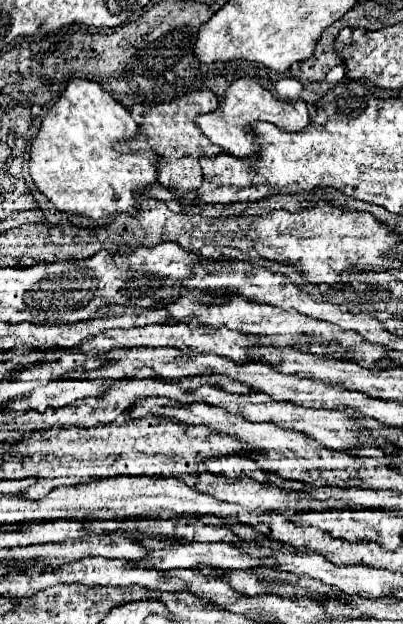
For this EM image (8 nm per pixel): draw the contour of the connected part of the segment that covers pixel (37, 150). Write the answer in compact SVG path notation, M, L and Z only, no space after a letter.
M74 78L50 108L32 140L30 178L60 212L94 220L120 212L136 216L136 202L140 198L136 194L156 182L156 162L138 152L120 154L112 148L114 142L130 140L136 132L138 124L130 112L98 82Z

